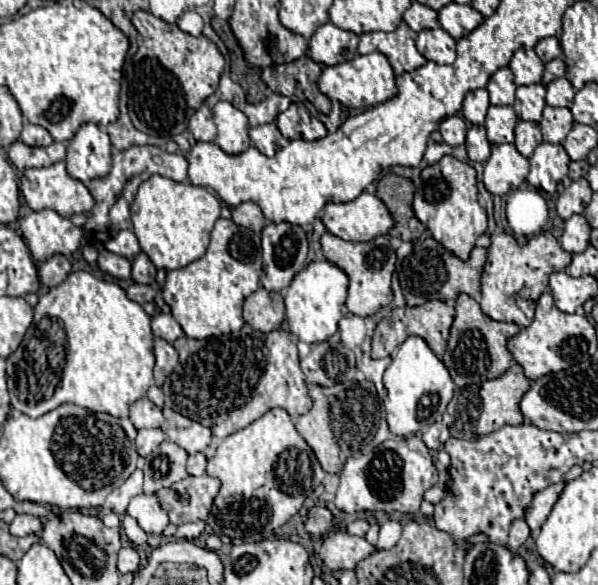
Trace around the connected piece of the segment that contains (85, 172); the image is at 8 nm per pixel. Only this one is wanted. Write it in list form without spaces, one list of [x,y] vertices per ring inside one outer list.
[[[83,123],[75,137],[67,143],[65,163],[67,173],[81,183],[107,175],[111,169],[109,135],[93,123]]]

